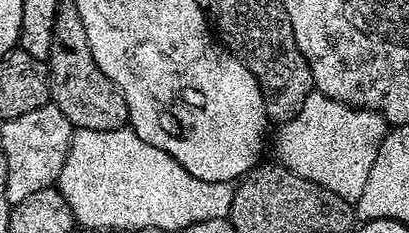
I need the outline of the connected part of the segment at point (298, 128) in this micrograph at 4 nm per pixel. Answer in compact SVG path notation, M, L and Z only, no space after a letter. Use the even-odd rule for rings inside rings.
M315 91L302 103L302 111L294 119L283 122L276 133L276 153L279 164L285 165L294 175L334 191L342 199L354 203L370 179L370 167L378 159L378 147L390 132L390 126L381 113L372 109L357 109L338 99L330 99Z

